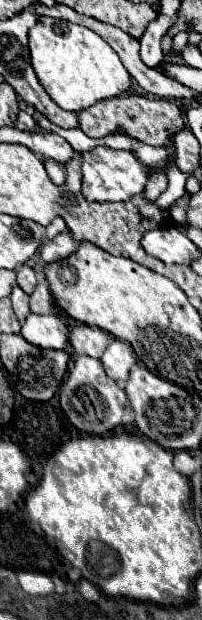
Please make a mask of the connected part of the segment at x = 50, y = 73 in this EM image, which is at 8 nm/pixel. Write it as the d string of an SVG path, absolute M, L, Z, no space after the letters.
M42 17L42 21L38 21L38 25L34 25L34 29L30 29L30 63L36 71L42 87L50 95L50 99L64 111L78 113L82 109L92 107L96 101L114 99L130 89L130 73L124 69L118 53L94 31L90 31L82 25L70 23L66 19Z

